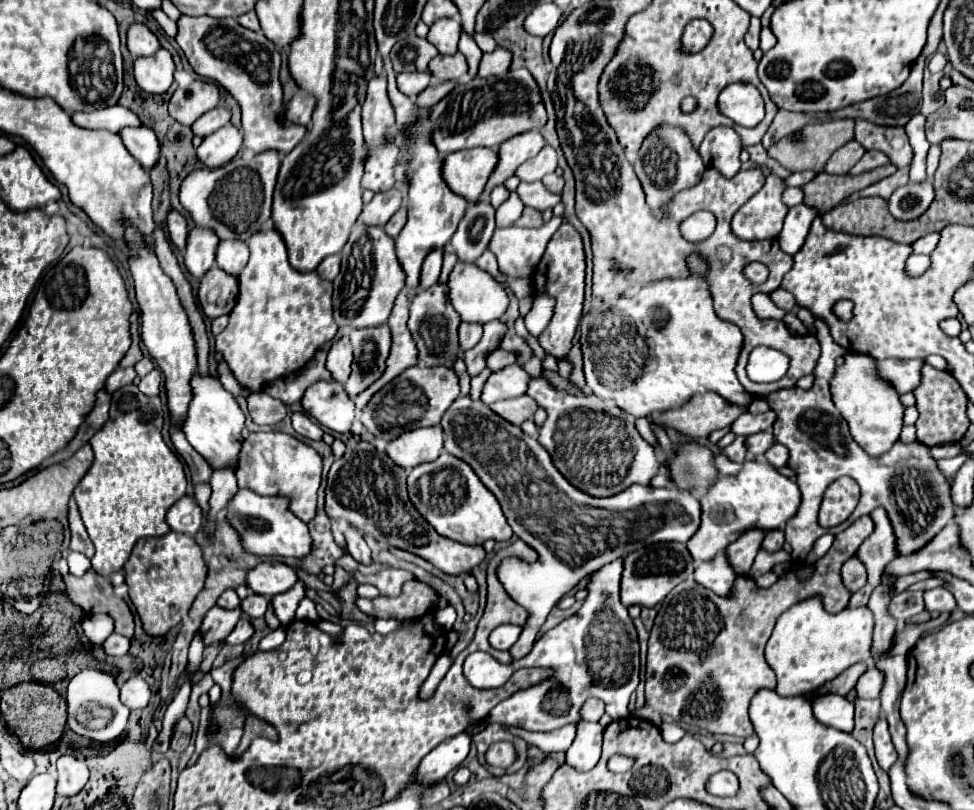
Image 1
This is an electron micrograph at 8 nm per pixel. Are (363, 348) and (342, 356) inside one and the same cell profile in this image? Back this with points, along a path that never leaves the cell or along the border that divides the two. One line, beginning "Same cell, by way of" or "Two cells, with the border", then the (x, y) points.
Two cells, with the border (344, 385), (348, 381), (348, 378), (350, 377), (351, 365), (353, 362), (353, 346), (351, 345), (350, 337), (347, 333)

